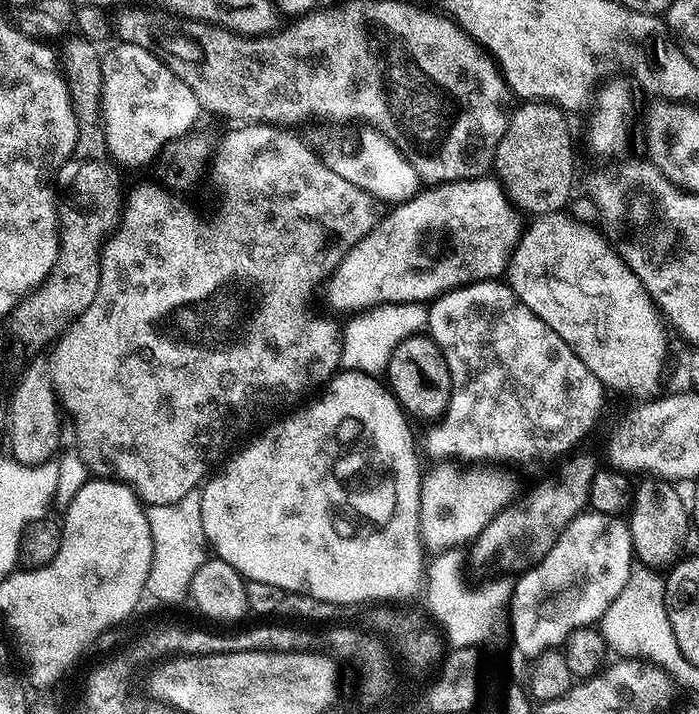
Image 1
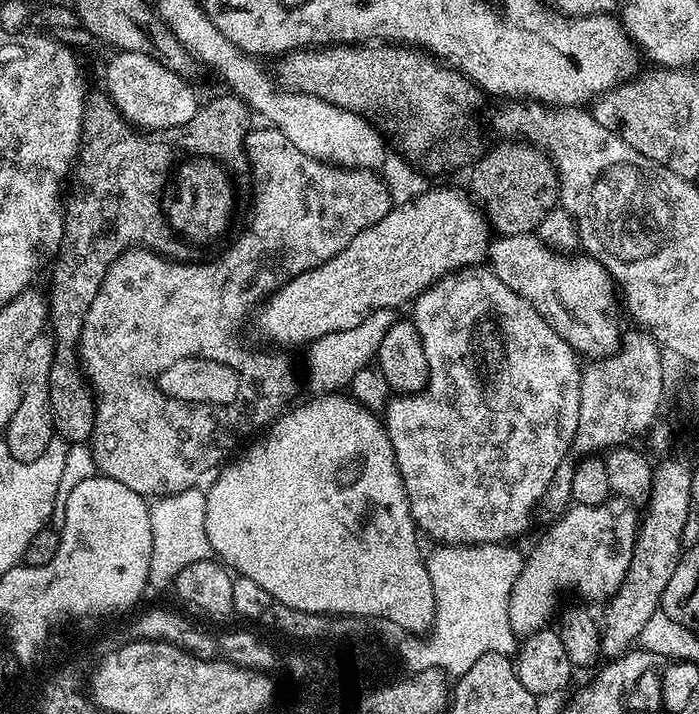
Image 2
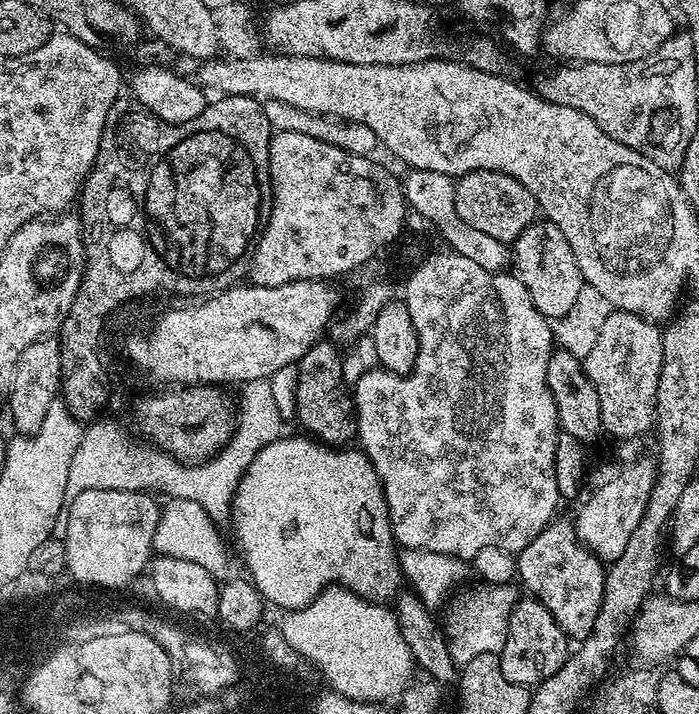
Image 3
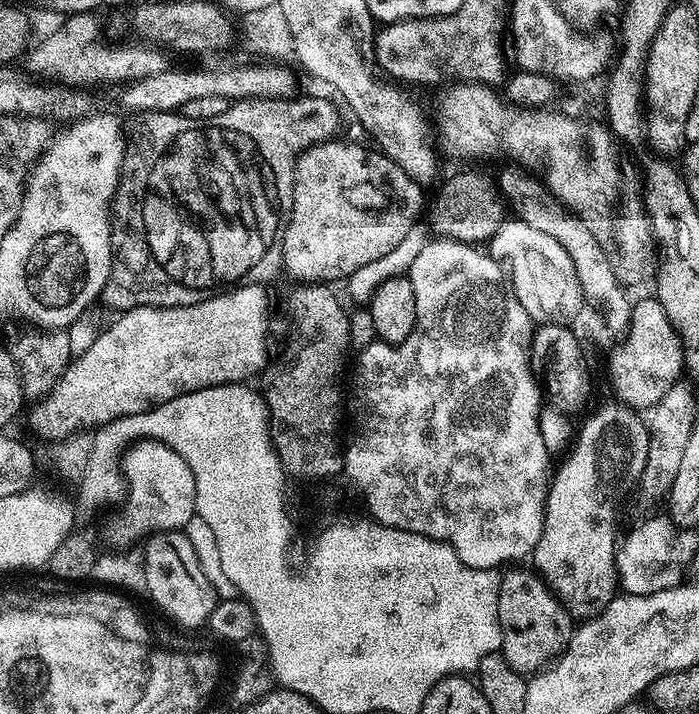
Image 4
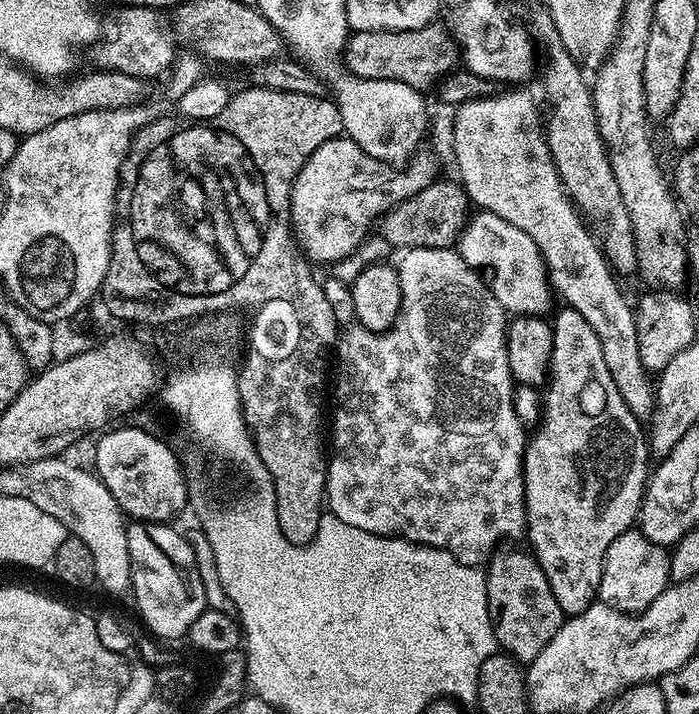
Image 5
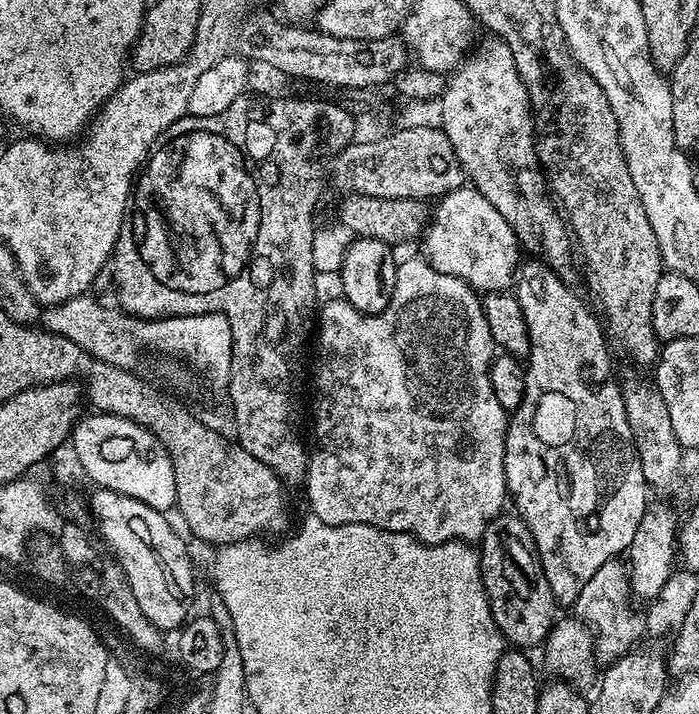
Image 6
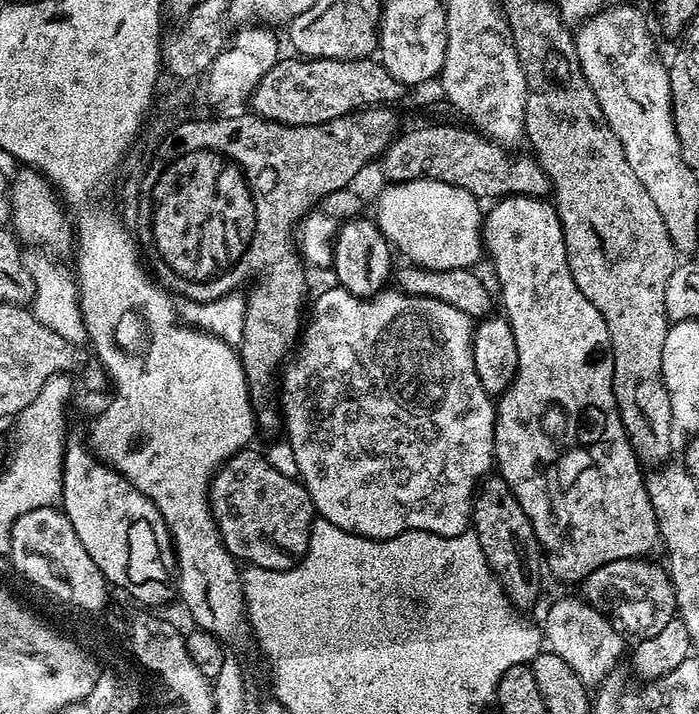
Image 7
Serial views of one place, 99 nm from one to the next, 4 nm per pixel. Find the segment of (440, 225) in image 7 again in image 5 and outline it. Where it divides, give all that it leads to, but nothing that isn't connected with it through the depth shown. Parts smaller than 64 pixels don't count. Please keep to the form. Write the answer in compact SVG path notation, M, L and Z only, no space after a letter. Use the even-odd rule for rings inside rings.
M477 211L460 233L458 251L471 268L485 273L492 272L490 287L505 312L516 316L543 317L548 311L553 311L554 289L550 283L548 265L544 263L544 255L534 238L530 238L530 234L518 226L510 226L510 222L498 218L493 212Z

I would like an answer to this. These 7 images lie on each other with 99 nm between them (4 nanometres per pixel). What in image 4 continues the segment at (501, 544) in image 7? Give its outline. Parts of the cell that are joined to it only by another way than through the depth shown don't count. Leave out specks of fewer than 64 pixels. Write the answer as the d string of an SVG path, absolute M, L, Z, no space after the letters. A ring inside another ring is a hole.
M535 571L504 572L498 590L498 622L502 630L502 655L504 661L521 674L535 674L551 665L568 645L574 631L574 618L563 604L553 596L548 585Z

